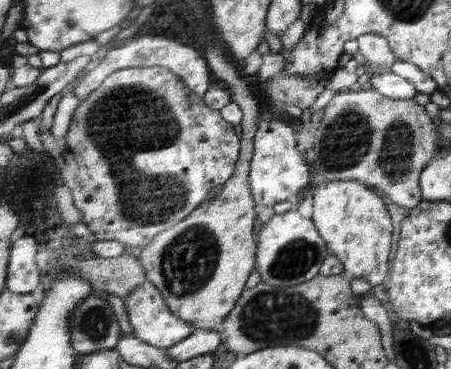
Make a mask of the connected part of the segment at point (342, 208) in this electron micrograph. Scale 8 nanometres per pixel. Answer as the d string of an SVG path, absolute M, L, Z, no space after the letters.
M358 180L330 181L313 188L314 214L316 230L324 237L332 254L343 264L343 273L350 278L364 278L371 286L380 284L386 278L390 250L392 250L392 220L384 206L384 200L378 198L372 190Z

